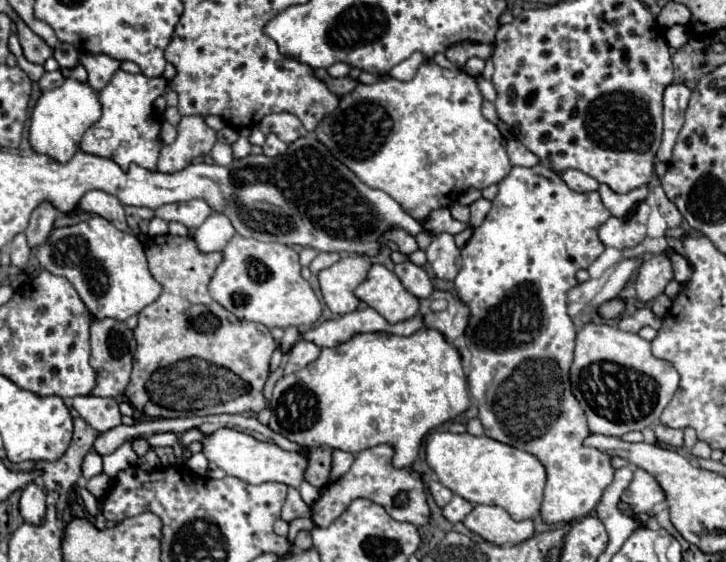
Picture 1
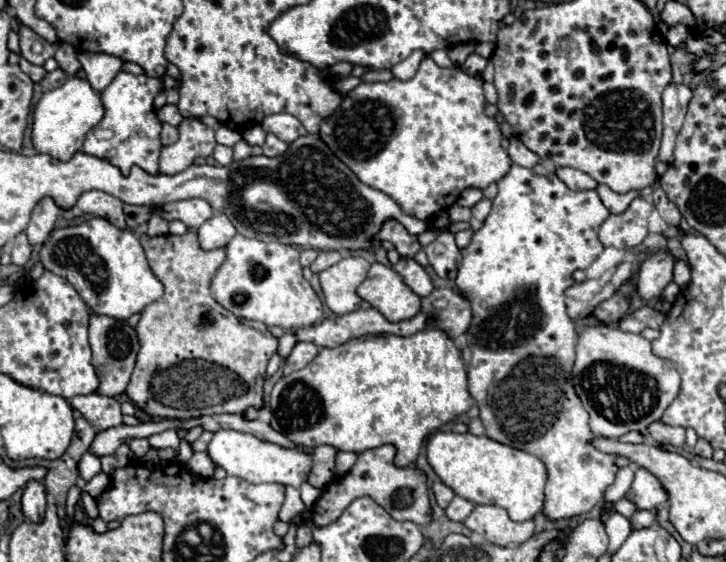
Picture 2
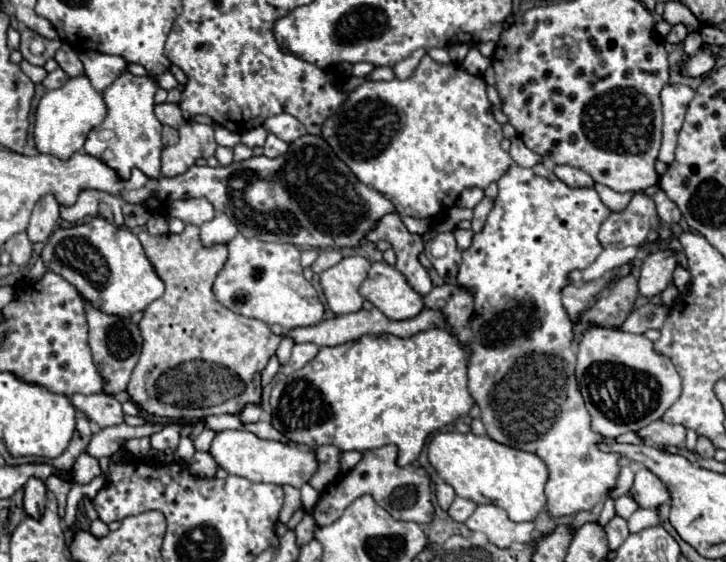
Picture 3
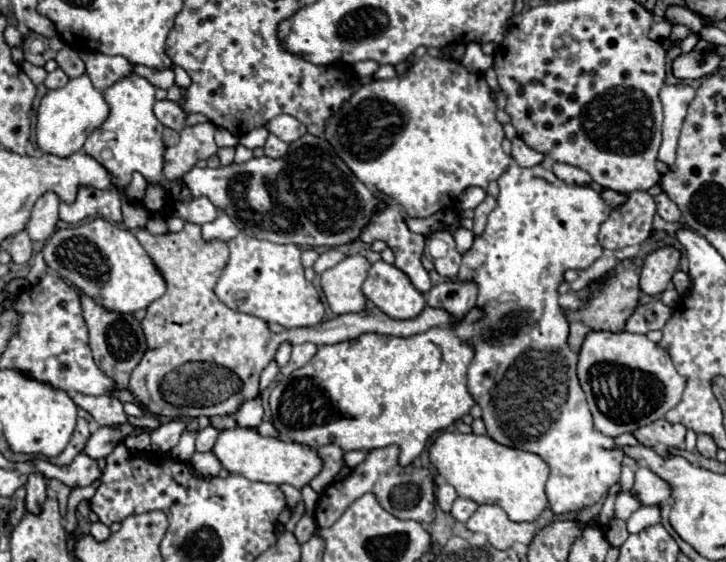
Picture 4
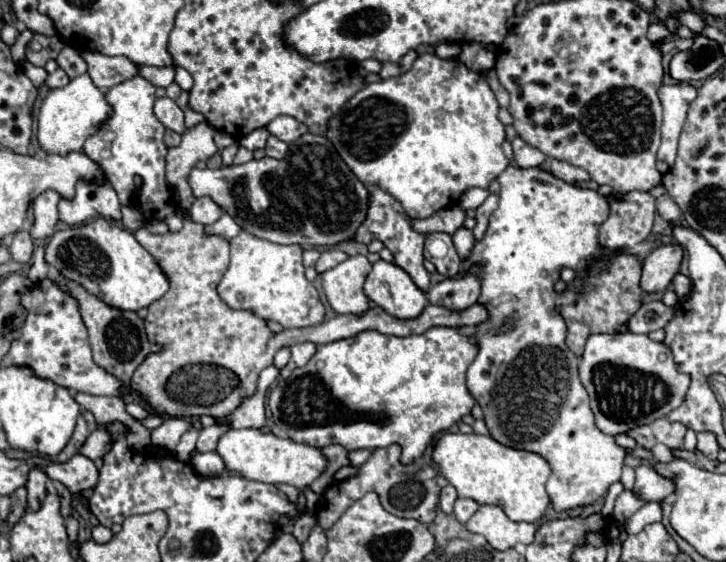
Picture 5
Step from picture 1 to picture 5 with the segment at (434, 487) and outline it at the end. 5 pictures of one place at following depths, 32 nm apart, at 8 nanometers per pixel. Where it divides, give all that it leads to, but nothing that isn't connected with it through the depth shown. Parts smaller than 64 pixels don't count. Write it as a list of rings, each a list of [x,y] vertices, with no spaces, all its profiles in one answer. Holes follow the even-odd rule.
[[[444,484],[444,486],[442,486],[442,494],[440,494],[440,508],[442,508],[446,514],[452,514],[452,508],[454,508],[456,498],[458,498],[458,494],[456,494],[454,486]]]

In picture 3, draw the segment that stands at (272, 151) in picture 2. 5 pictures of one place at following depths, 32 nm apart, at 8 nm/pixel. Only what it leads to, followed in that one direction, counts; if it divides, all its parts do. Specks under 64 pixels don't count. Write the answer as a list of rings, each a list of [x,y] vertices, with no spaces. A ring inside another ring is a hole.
[[[268,134],[266,144],[264,144],[264,156],[268,156],[268,158],[278,158],[278,156],[282,156],[286,150],[288,150],[288,144],[286,144],[286,142],[282,142],[280,138],[276,138],[274,134]]]

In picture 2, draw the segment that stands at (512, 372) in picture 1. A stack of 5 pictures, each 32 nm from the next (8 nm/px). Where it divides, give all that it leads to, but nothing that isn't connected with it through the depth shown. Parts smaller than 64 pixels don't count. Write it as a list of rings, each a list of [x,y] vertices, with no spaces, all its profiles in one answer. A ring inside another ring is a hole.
[[[512,164],[510,172],[498,182],[498,196],[492,200],[492,206],[494,208],[490,210],[484,226],[478,232],[474,232],[474,238],[472,238],[470,246],[462,250],[462,266],[460,266],[458,278],[456,278],[456,286],[460,288],[460,292],[472,304],[472,322],[470,322],[470,328],[468,328],[468,332],[470,332],[468,342],[470,342],[470,350],[472,350],[472,360],[470,360],[470,366],[468,366],[468,392],[470,392],[470,396],[476,400],[476,404],[480,408],[480,420],[482,420],[482,424],[486,428],[488,438],[492,438],[492,440],[496,440],[500,444],[530,452],[530,454],[538,456],[546,464],[548,482],[546,482],[544,514],[550,520],[572,518],[572,516],[578,516],[582,512],[590,512],[604,498],[606,488],[614,484],[614,478],[616,478],[616,472],[618,472],[618,466],[616,466],[618,456],[604,454],[604,452],[600,452],[600,450],[596,450],[592,446],[592,440],[596,438],[596,434],[588,428],[588,412],[580,404],[580,396],[576,396],[576,390],[574,390],[574,384],[572,384],[572,364],[574,364],[574,358],[576,358],[574,348],[576,348],[578,334],[576,334],[576,326],[570,320],[570,316],[566,314],[566,306],[564,306],[564,290],[574,284],[572,272],[574,270],[586,270],[600,256],[600,252],[604,250],[604,246],[598,240],[598,228],[610,216],[610,210],[602,204],[596,190],[570,190],[554,172],[546,170],[542,164],[536,164],[534,168],[522,168],[522,166]]]

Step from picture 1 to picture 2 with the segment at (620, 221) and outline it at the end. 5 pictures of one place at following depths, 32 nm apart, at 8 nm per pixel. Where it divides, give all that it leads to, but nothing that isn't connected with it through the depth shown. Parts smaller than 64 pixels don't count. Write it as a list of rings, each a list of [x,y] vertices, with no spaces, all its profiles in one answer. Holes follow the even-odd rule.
[[[634,198],[626,212],[610,214],[608,220],[600,226],[600,242],[614,248],[634,248],[642,244],[648,234],[648,216],[650,202],[644,198]]]

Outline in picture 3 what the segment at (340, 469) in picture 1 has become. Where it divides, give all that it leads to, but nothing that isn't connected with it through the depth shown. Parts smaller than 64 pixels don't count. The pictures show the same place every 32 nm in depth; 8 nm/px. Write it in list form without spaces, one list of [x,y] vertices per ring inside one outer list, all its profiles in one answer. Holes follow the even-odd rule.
[[[344,452],[340,458],[340,466],[342,466],[342,470],[352,470],[360,460],[362,460],[360,452]]]

